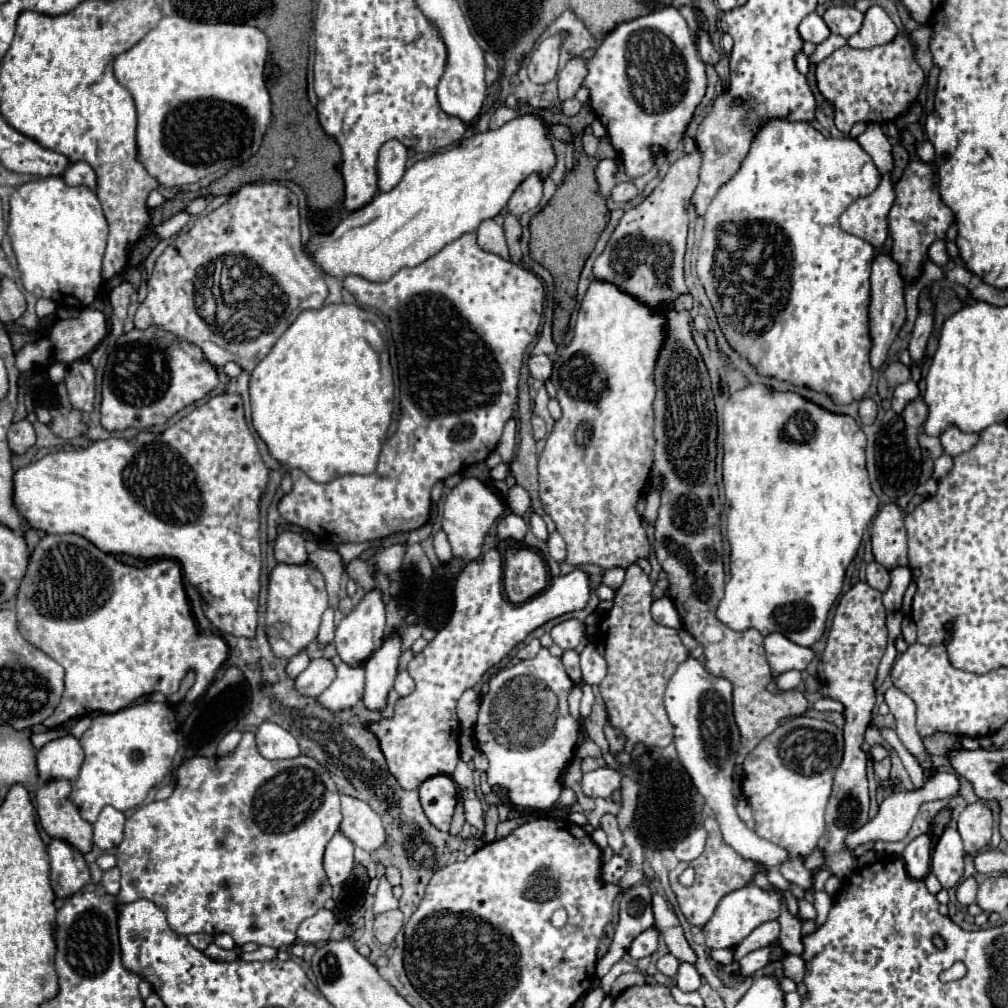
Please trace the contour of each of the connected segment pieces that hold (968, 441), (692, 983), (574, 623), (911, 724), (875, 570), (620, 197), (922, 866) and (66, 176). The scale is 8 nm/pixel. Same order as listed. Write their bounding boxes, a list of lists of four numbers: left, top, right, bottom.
[[941,426,979,456],[675,962,701,992],[551,618,585,650],[885,686,935,778],[867,562,889,592],[611,182,637,204],[901,834,931,878],[61,162,95,190]]

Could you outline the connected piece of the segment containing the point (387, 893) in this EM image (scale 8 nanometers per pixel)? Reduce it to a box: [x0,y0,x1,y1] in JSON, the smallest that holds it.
[373,876,399,914]

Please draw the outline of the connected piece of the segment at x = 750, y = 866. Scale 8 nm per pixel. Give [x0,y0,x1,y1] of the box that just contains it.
[669,818,767,928]

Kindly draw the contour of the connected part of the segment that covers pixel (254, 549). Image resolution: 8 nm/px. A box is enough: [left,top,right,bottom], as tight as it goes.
[13,394,269,638]

